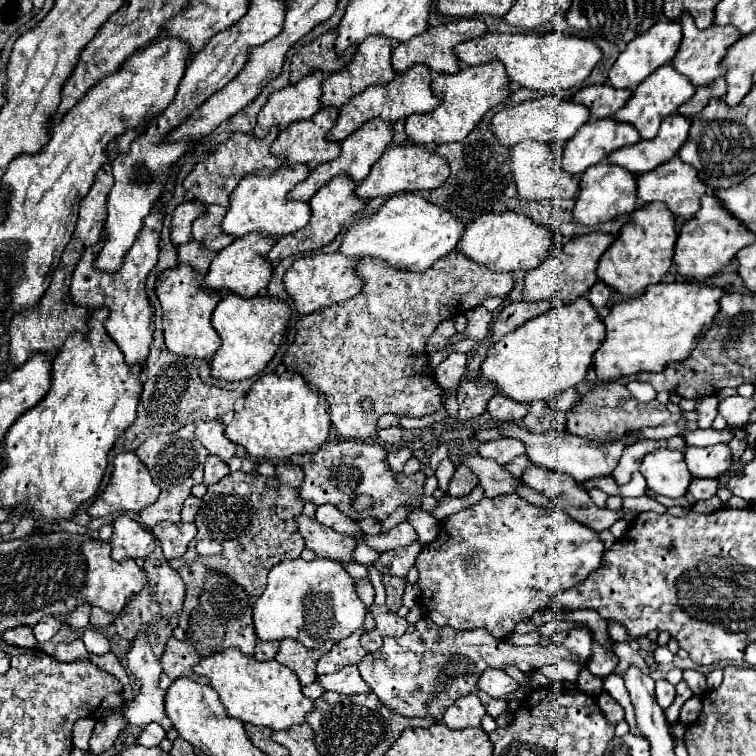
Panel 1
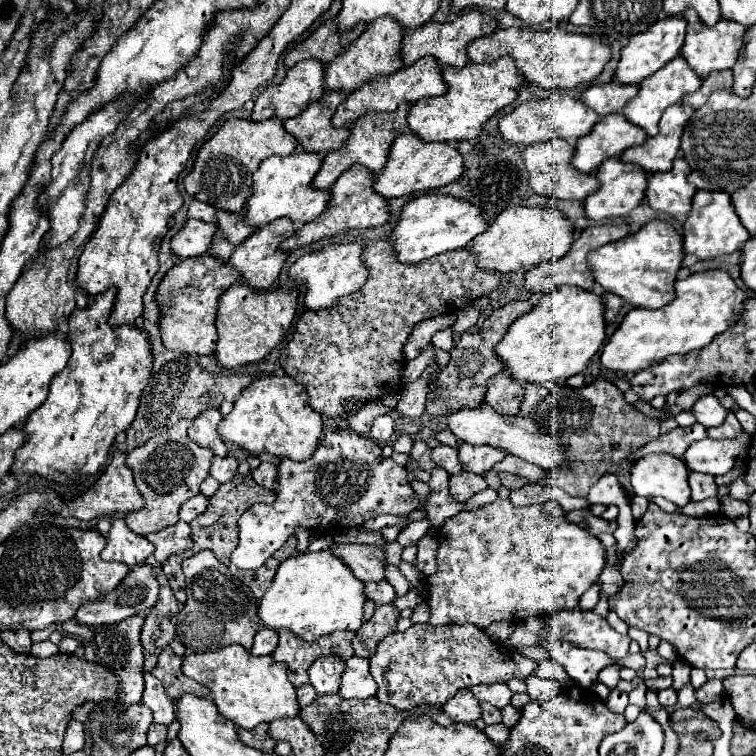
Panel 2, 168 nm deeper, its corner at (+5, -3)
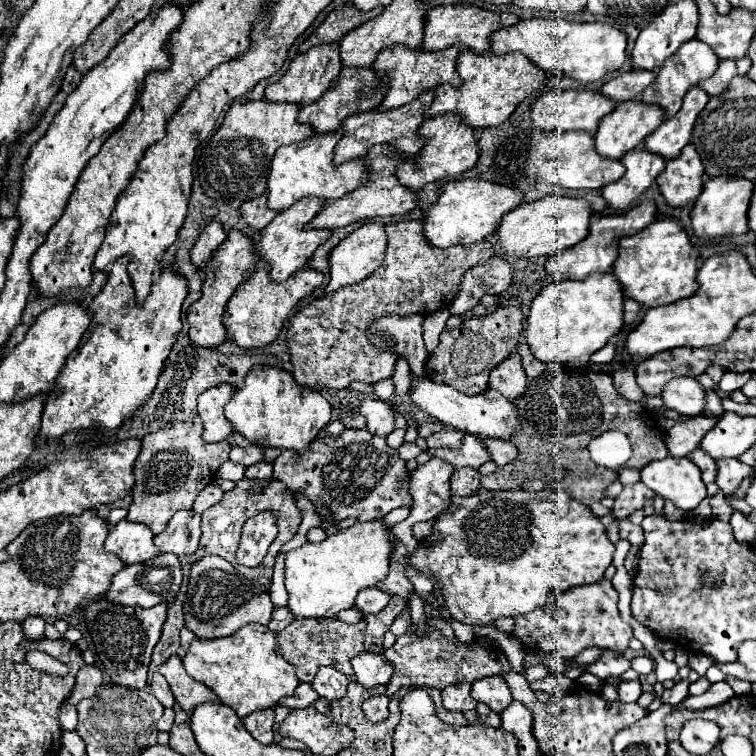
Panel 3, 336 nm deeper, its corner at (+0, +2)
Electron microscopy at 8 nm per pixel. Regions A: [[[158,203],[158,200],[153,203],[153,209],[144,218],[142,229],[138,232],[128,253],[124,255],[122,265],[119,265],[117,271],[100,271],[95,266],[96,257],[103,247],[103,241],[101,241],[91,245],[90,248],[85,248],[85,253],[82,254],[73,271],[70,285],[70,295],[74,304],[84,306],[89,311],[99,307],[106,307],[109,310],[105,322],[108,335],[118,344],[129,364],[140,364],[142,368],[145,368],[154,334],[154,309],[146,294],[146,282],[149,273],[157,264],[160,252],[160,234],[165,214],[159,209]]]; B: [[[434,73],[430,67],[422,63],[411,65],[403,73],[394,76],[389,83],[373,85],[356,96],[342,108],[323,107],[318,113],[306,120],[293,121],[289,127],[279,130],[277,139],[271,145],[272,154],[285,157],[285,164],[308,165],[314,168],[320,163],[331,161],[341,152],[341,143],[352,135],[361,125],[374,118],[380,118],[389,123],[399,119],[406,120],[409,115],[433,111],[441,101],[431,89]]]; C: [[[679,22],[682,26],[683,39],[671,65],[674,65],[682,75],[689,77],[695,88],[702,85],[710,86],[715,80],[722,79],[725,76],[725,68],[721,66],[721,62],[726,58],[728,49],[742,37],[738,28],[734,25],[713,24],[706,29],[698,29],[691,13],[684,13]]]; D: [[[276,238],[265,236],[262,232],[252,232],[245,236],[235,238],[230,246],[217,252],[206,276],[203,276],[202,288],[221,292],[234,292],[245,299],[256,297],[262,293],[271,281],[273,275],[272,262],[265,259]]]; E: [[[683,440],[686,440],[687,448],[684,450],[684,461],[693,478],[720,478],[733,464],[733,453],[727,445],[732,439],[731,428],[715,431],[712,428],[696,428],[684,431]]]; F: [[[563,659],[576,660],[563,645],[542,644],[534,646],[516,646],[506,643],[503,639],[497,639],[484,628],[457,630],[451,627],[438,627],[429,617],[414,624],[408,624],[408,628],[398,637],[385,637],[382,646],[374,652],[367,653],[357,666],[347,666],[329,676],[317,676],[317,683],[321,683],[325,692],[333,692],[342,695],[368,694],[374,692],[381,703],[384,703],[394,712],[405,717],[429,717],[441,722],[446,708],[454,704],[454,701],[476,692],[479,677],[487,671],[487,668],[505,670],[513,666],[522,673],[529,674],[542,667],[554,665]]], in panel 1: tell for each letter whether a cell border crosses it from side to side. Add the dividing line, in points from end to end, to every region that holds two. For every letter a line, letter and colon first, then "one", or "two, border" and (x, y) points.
A: one
B: two, border (339, 108), (337, 118), (327, 132), (326, 137), (340, 144)
C: one
D: one
E: two, border (726, 444), (724, 442), (717, 442), (705, 446), (687, 446)
F: two, border (357, 665), (361, 678), (371, 691)

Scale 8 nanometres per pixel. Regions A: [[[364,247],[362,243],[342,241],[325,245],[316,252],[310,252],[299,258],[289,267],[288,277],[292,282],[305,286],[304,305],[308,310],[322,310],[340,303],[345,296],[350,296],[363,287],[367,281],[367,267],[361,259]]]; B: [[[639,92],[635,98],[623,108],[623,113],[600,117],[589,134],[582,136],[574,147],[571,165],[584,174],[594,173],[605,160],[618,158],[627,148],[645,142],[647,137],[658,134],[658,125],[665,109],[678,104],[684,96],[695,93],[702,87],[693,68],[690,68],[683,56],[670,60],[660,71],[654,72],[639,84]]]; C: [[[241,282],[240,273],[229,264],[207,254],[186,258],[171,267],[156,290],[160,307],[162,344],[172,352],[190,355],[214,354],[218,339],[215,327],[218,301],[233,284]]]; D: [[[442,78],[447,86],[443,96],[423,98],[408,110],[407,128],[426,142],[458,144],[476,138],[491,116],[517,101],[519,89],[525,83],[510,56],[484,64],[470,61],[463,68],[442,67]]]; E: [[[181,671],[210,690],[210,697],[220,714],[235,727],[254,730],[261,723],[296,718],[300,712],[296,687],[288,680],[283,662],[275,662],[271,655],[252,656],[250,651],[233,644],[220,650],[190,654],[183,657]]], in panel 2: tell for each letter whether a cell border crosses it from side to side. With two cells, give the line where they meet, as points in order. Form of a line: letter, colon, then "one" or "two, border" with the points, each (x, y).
A: one
B: two, border (621, 113), (638, 125), (647, 136)
C: one
D: one
E: one

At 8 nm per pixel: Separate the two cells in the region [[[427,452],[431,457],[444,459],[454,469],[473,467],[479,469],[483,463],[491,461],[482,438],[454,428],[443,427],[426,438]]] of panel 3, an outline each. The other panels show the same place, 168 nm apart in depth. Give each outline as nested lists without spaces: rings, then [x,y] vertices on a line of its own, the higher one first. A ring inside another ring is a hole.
[[[443,427],[438,432],[432,433],[426,438],[428,449],[437,449],[438,447],[459,447],[460,440],[464,438],[463,431],[454,430],[454,428]]]
[[[464,434],[464,438],[460,440],[457,448],[438,447],[437,449],[428,449],[427,452],[431,457],[444,459],[454,466],[455,470],[467,467],[479,469],[483,463],[491,461],[489,452],[482,444],[482,438],[471,434]]]

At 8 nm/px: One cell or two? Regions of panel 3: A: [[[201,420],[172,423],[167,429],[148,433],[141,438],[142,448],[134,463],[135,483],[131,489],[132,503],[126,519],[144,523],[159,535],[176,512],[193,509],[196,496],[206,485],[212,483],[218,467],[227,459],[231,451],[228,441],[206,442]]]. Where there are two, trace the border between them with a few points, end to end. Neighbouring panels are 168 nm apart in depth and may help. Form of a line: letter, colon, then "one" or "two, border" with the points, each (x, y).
A: one

